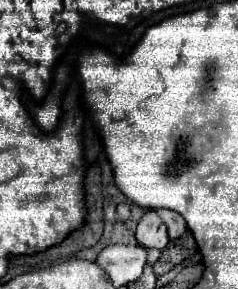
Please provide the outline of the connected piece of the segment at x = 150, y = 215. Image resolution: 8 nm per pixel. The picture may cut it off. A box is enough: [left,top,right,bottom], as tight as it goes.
[136,210,168,250]

